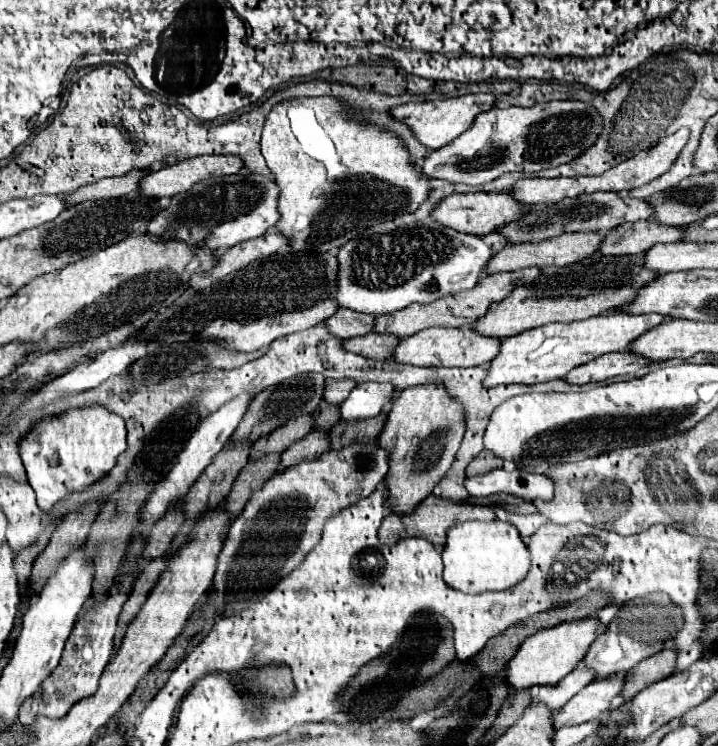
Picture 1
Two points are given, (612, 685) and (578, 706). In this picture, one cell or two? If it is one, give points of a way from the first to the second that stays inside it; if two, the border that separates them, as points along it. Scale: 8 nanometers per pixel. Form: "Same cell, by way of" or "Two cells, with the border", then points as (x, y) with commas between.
Same cell, by way of (595, 699)

